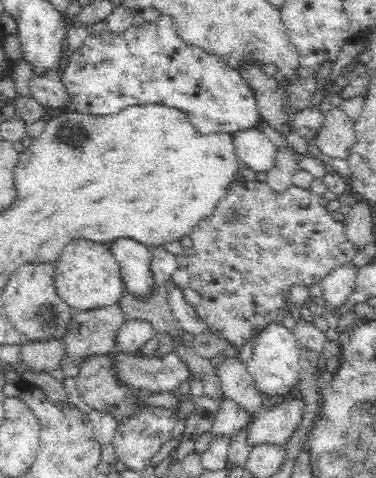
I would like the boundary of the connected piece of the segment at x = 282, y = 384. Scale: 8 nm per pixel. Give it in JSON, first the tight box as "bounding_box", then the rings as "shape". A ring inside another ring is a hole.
{"bounding_box":[245,324,301,397],"shape":[[[283,324],[265,327],[253,344],[250,360],[245,363],[256,389],[269,397],[283,397],[297,389],[301,373],[300,351],[301,346],[293,330],[287,329]]]}

